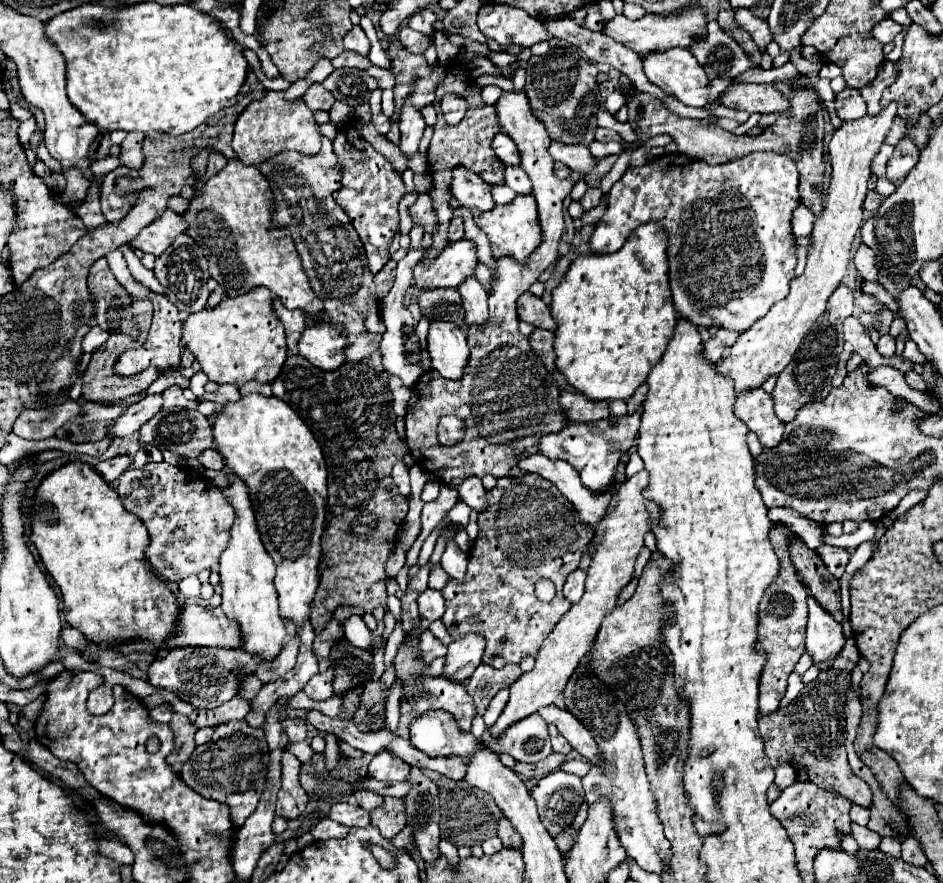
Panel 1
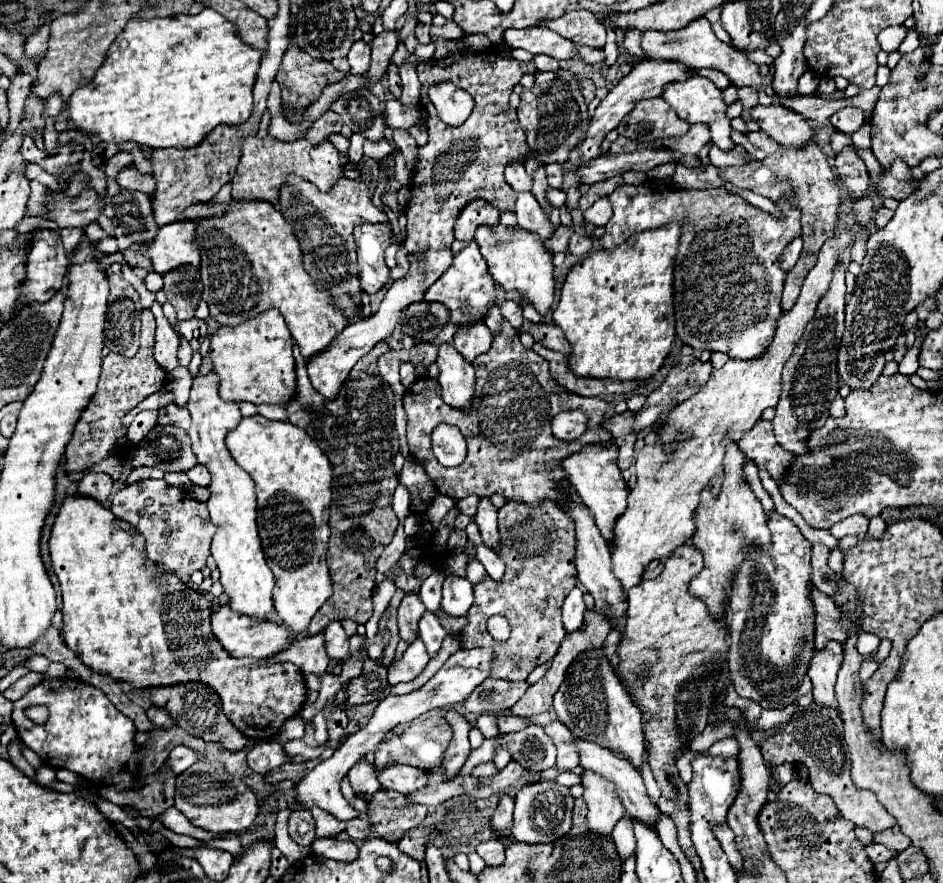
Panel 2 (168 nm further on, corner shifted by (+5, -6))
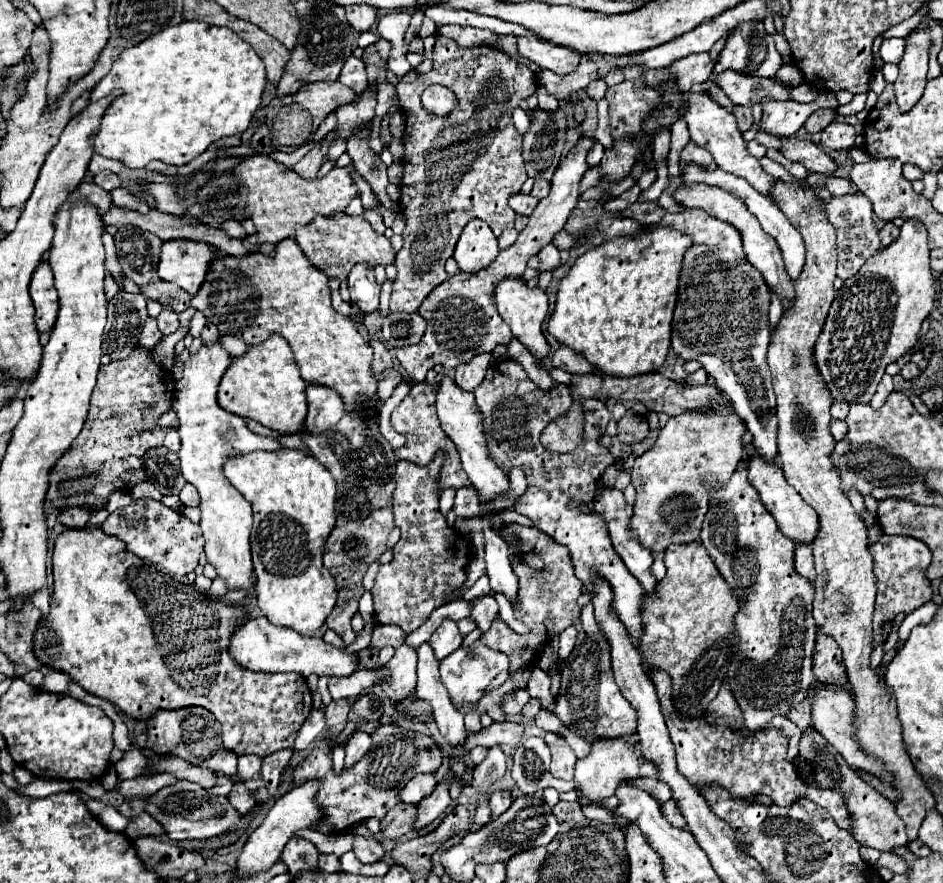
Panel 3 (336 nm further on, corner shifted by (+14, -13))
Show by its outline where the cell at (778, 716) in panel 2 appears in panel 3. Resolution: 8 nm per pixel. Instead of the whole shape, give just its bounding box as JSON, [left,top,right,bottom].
[574,733,656,805]

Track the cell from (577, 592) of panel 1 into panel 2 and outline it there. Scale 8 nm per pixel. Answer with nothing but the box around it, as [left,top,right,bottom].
[563,588,585,632]

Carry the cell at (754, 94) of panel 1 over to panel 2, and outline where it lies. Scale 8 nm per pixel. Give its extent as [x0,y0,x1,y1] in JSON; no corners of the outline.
[751,104,815,150]

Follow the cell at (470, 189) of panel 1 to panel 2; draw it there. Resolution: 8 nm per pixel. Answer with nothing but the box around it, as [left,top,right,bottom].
[455,202,499,242]

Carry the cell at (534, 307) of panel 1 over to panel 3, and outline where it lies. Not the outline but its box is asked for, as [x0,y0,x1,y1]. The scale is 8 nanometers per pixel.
[550,345,592,373]

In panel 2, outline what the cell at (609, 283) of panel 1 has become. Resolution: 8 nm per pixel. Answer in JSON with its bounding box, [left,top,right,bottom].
[553,224,681,380]

